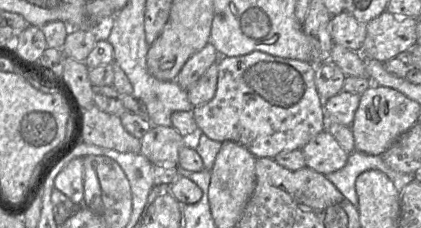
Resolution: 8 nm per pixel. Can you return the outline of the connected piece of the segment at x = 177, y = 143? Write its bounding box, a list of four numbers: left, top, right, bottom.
[140,125,185,166]

